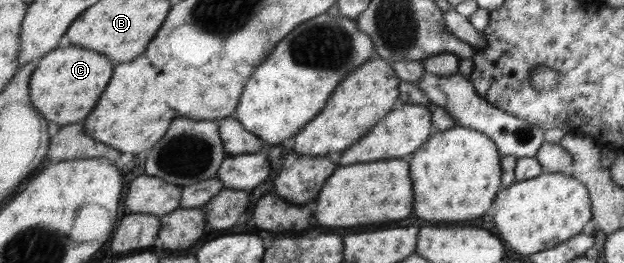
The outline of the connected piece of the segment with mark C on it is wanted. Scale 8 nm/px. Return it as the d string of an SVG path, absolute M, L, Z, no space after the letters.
M70 46L72 48L54 50L50 52L50 56L42 58L40 68L34 70L30 81L30 98L38 112L42 113L46 120L51 120L58 126L62 124L61 127L64 127L64 124L82 122L96 108L114 72L112 62L100 52Z

